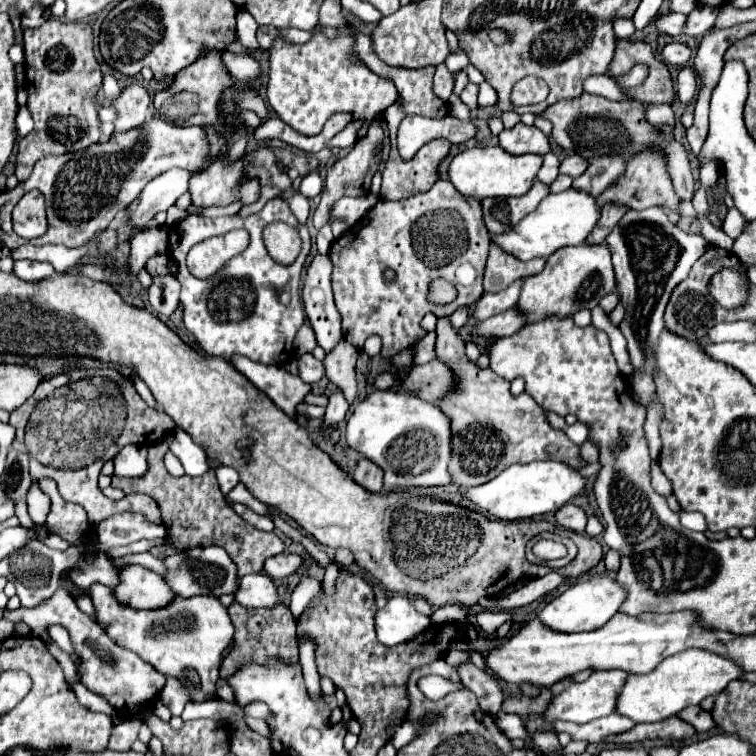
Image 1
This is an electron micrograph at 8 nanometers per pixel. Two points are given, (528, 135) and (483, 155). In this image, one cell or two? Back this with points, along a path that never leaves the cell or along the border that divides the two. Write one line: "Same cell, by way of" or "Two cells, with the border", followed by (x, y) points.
Two cells, with the border (498, 145), (501, 146), (503, 150), (509, 152), (509, 154), (534, 154), (543, 157)

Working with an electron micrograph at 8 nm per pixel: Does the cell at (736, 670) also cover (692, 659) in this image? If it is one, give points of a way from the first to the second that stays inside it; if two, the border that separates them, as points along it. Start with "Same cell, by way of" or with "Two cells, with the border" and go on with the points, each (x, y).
Same cell, by way of (714, 660)

